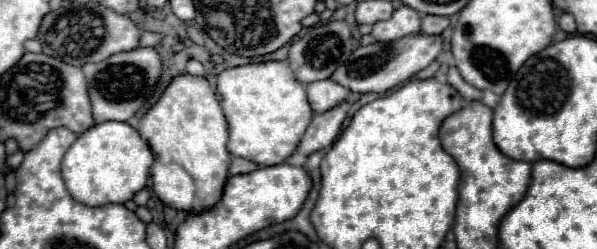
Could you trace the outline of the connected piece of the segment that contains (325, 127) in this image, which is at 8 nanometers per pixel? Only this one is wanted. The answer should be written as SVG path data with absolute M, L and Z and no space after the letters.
M341 102L327 112L313 114L313 120L311 120L309 128L305 130L297 150L303 154L313 154L321 148L331 146L335 142L335 138L339 136L339 130L341 130L341 124L343 124L343 118L345 118L349 106L351 106L351 102Z

